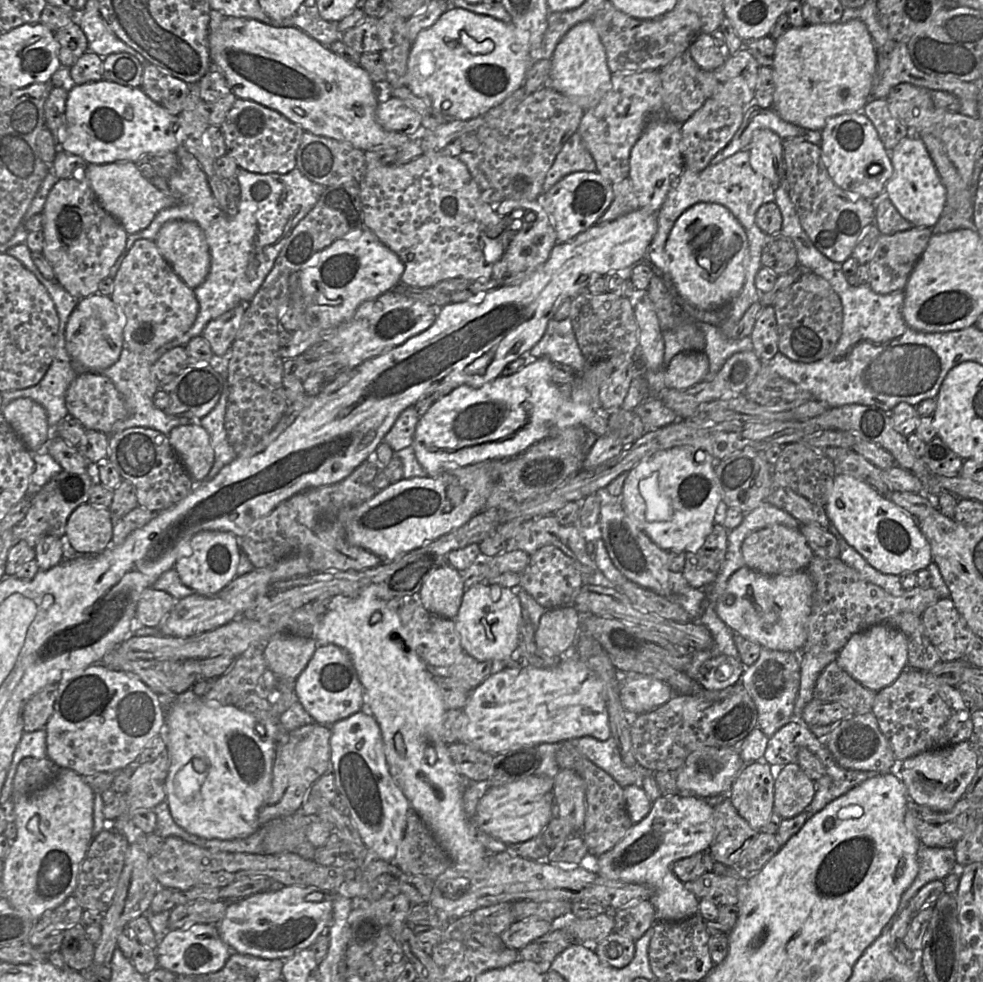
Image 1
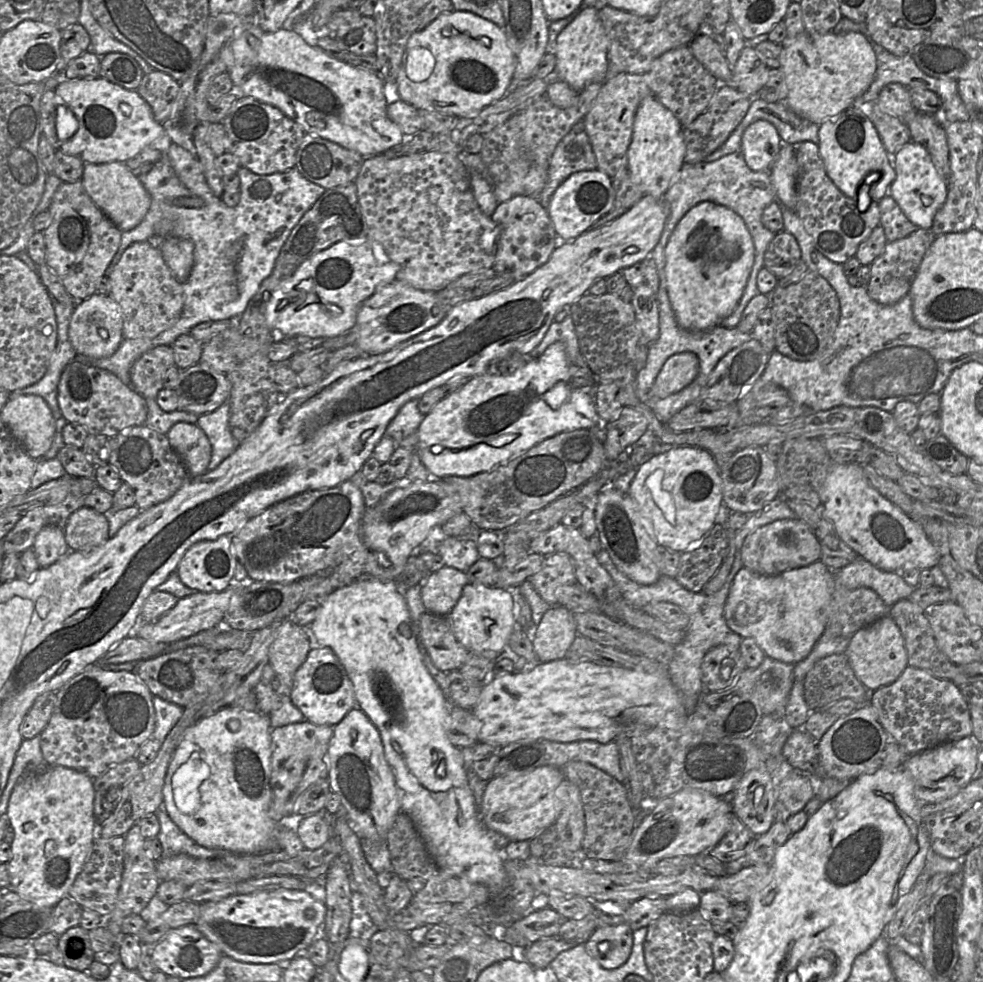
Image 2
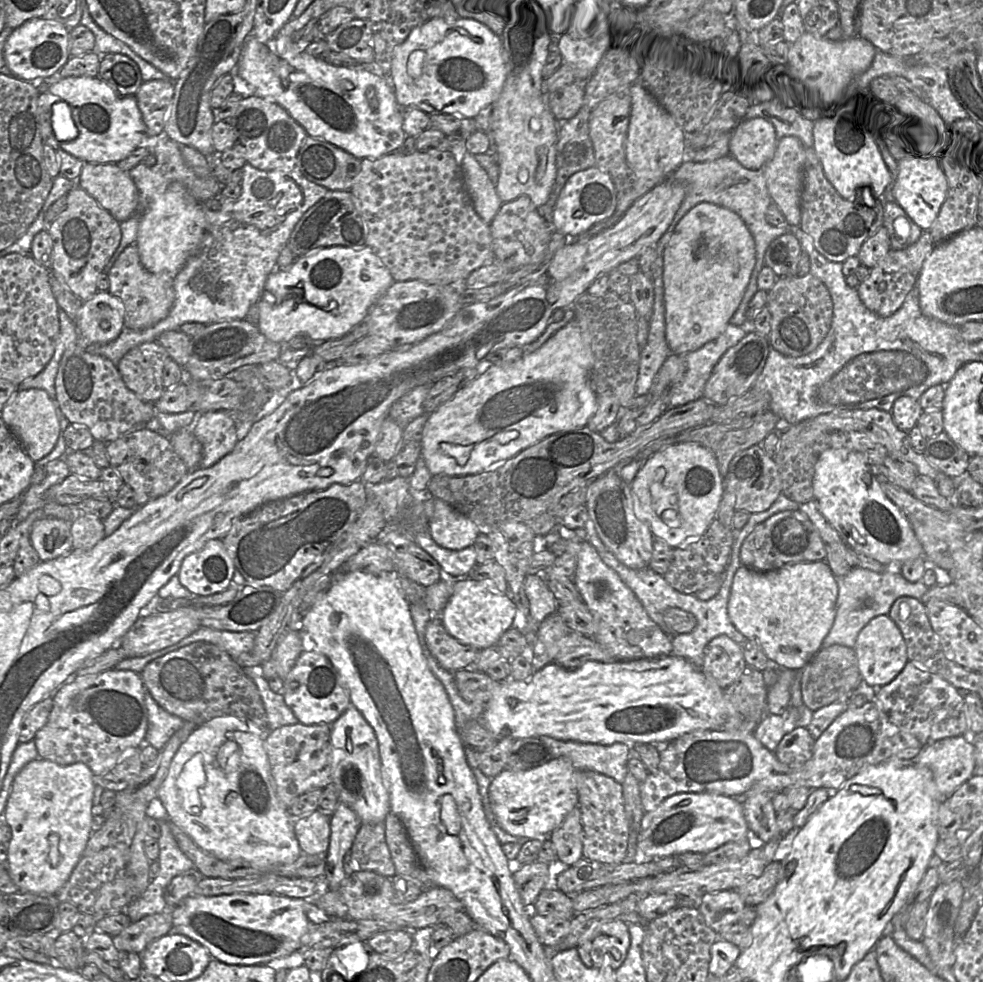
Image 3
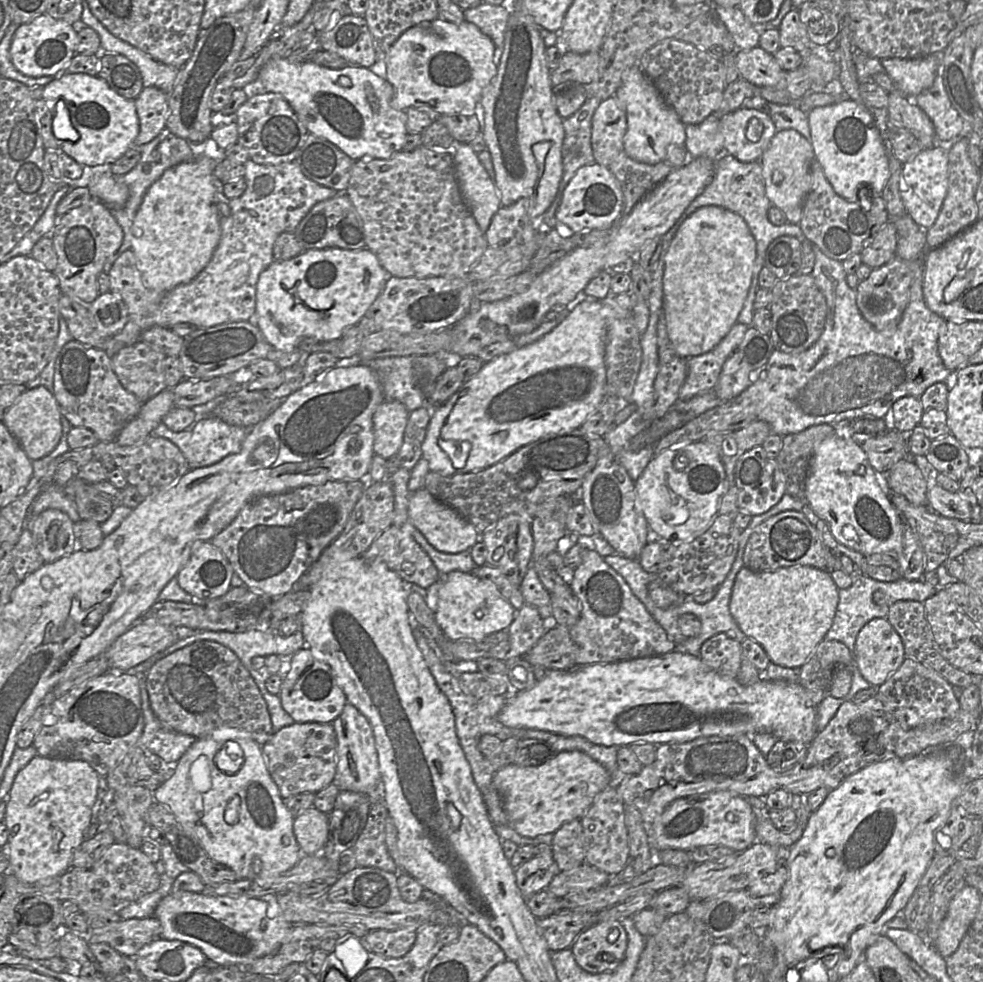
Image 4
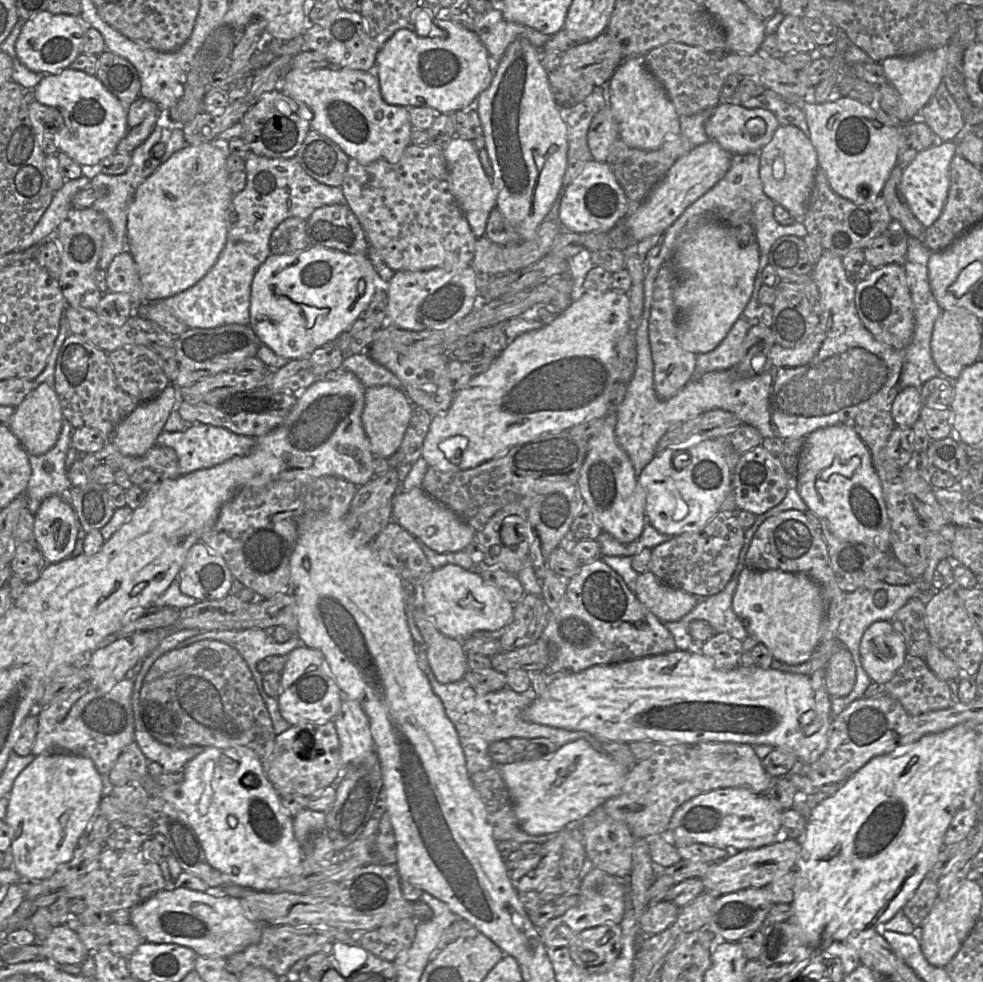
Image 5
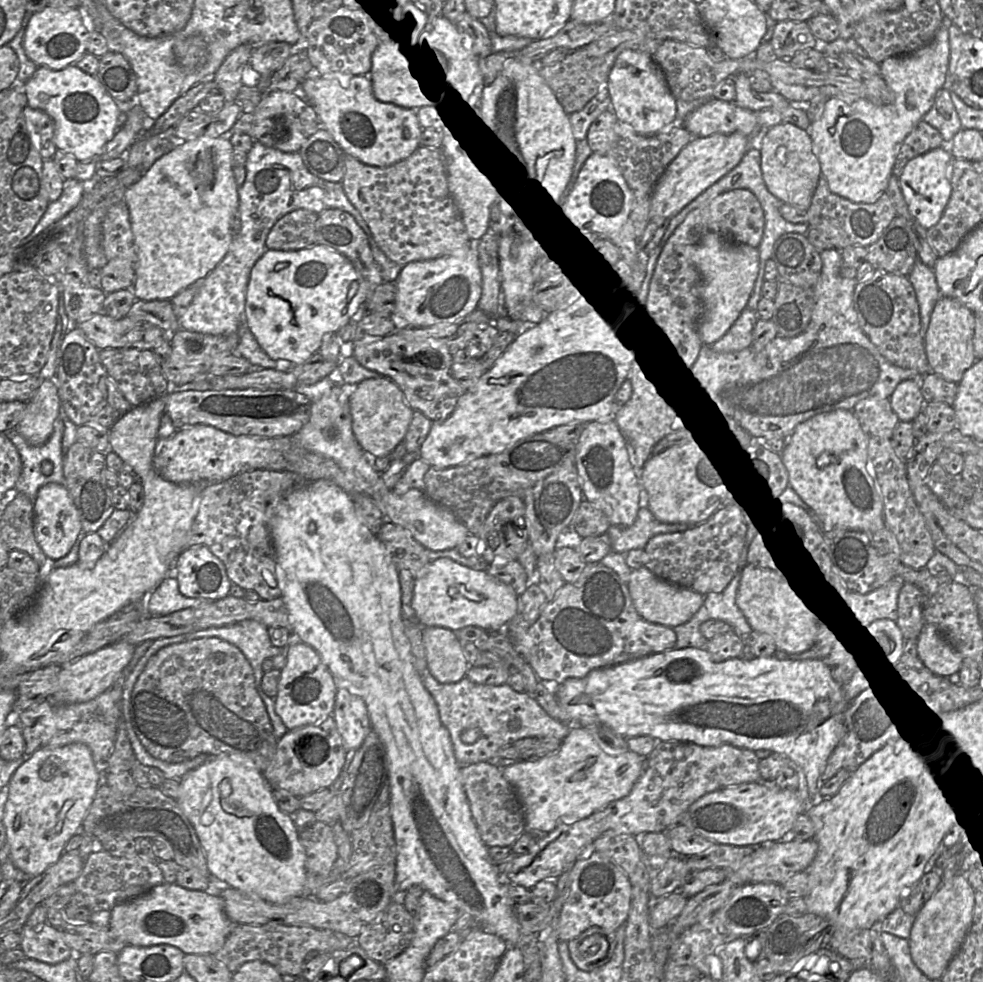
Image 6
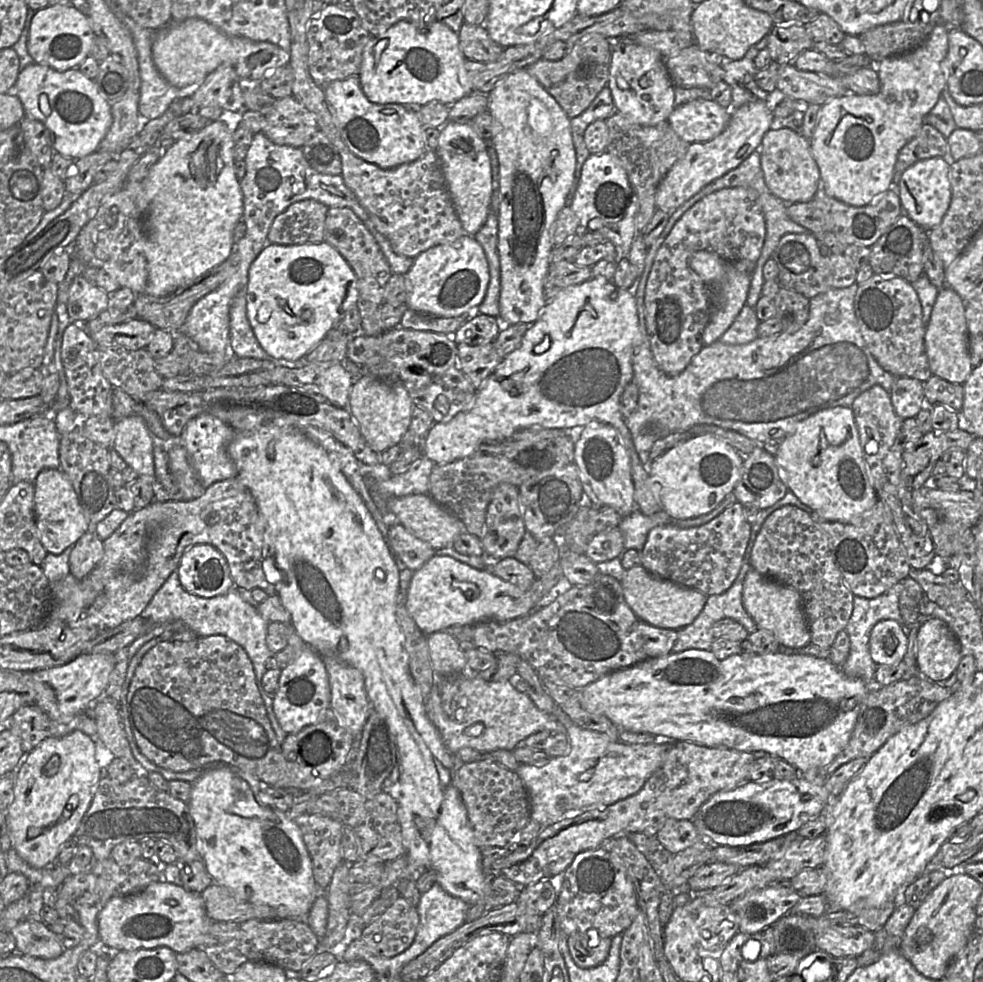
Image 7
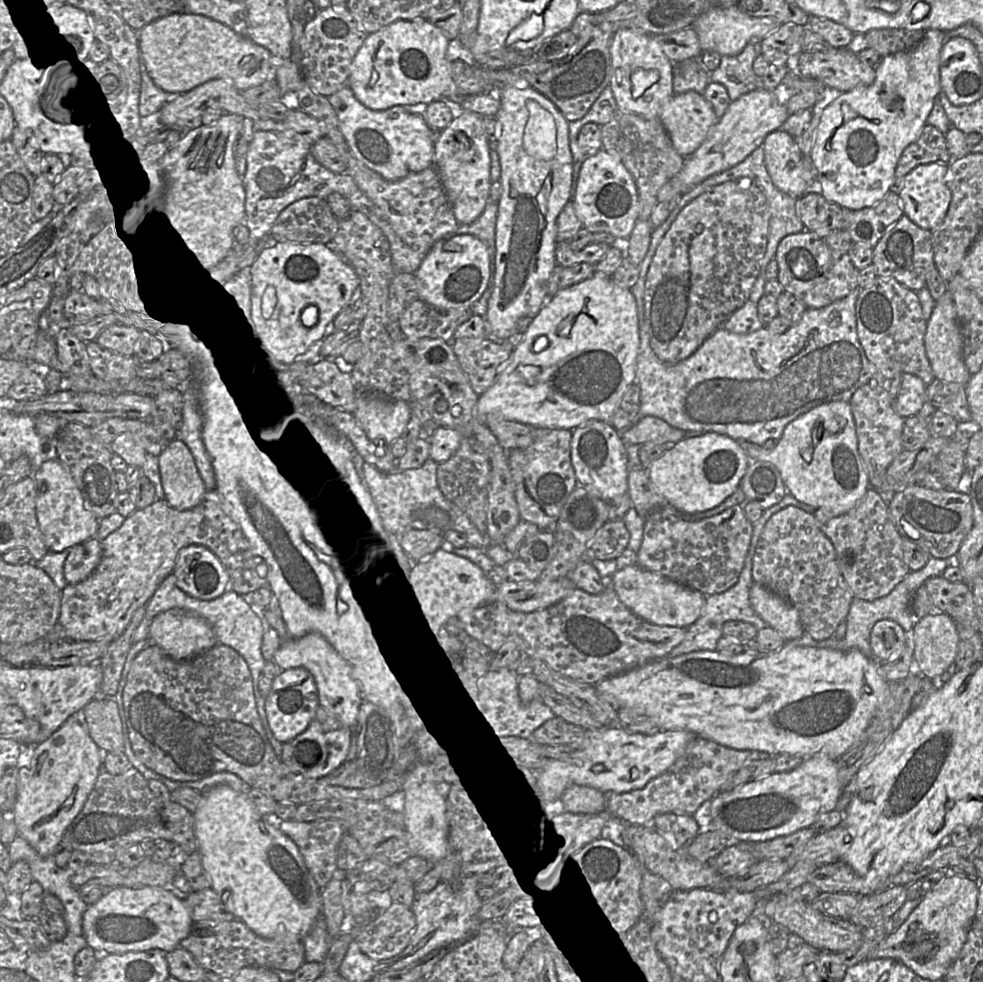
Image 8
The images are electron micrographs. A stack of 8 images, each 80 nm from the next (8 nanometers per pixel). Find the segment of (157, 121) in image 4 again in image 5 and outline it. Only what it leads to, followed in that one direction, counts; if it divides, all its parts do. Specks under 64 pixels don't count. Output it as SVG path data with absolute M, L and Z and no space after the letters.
M139 96L128 107L127 131L117 146L117 153L132 153L153 132L160 115L158 105Z

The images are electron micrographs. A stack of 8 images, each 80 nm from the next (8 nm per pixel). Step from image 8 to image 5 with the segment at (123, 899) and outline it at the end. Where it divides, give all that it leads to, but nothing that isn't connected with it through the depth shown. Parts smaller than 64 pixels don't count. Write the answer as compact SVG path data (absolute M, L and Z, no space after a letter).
M184 887L160 890L135 905L130 910L129 923L144 941L174 943L188 947L200 956L224 959L257 943L265 925L246 917L240 898L215 897Z

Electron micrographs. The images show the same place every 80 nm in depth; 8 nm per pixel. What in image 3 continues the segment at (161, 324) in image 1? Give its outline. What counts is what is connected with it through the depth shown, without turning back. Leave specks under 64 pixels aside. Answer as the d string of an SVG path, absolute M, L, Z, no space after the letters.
M130 245L123 250L108 277L108 292L119 298L124 306L124 327L144 330L154 326L169 314L175 300L175 276L146 270L140 261L136 245Z

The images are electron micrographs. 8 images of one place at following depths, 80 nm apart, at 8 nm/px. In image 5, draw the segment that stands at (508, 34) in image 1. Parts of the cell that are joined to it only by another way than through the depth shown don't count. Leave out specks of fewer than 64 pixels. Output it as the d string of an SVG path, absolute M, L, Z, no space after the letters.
M446 10L443 14L439 13L437 18L432 18L432 23L446 31L446 37L420 37L414 31L402 28L397 30L378 50L377 77L383 100L387 104L405 108L430 107L437 114L466 110L474 105L476 109L476 98L488 88L494 75L489 66L489 55L485 46L474 31L454 24L447 17Z

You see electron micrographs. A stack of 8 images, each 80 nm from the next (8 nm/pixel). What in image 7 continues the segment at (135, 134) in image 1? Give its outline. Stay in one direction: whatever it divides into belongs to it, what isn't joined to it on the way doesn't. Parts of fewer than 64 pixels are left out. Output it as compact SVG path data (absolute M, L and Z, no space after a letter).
M33 62L19 71L14 90L23 105L24 115L42 122L51 133L54 152L67 158L78 160L96 152L112 124L111 104L101 96L95 80L87 78L77 68L57 71Z

